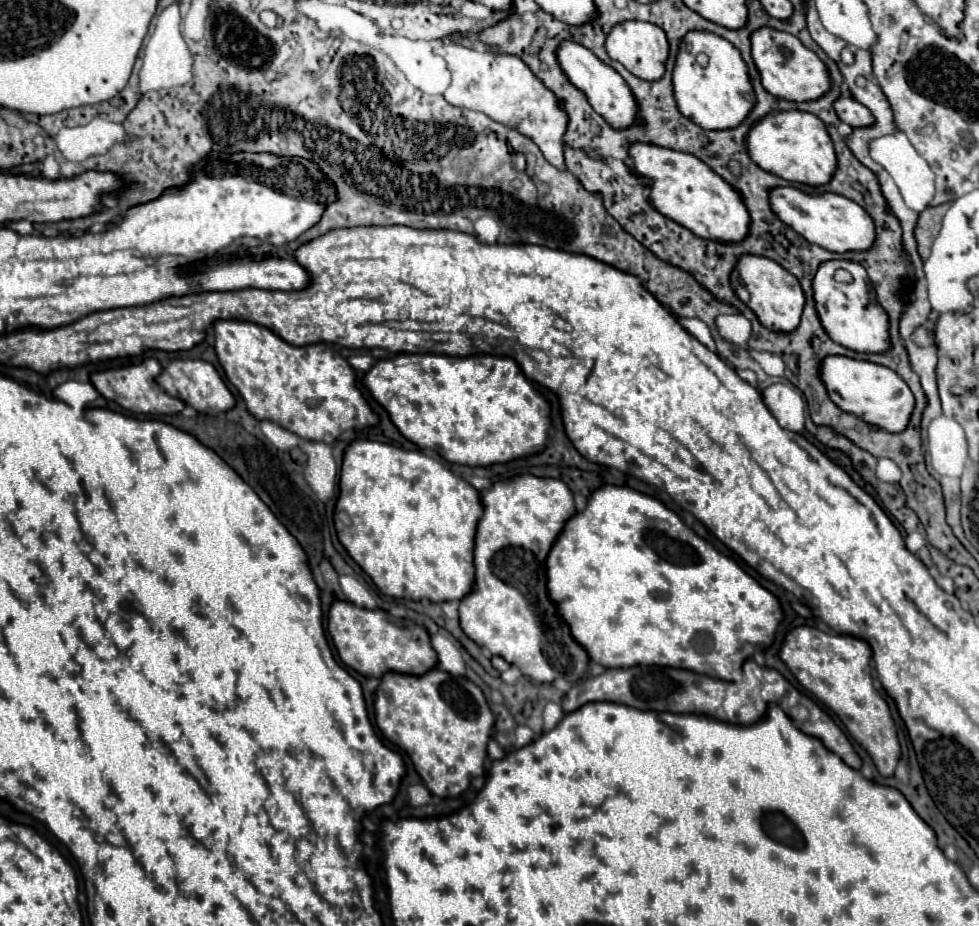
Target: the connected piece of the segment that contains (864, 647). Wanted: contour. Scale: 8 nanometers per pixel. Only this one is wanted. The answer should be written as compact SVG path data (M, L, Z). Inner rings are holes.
M798 626L784 636L778 656L808 692L838 714L850 736L872 756L878 772L892 776L900 758L900 744L888 704L872 686L872 650L866 640L850 634L828 634L812 626Z

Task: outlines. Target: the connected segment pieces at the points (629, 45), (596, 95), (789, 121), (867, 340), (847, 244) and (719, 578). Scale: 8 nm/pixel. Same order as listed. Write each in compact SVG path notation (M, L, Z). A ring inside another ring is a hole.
M628 20L612 28L606 38L606 52L612 60L618 60L634 76L640 76L644 80L658 80L664 74L664 62L668 58L668 40L662 28L650 22Z
M564 40L562 44L558 44L556 50L556 58L558 64L562 68L562 72L568 76L568 80L586 94L590 106L612 126L612 128L626 128L630 124L638 122L638 106L636 100L628 88L628 84L624 82L624 78L610 68L608 64L604 64L602 60L598 60L598 56L594 56L588 48L584 48L582 44Z
M802 110L770 112L770 116L756 120L746 134L746 150L762 170L790 182L820 186L826 184L836 170L836 154L826 126L814 114Z
M850 260L822 262L818 266L818 272L814 274L812 288L814 288L814 302L816 302L818 318L822 320L826 334L834 342L838 342L854 352L866 352L866 354L888 350L888 346L890 346L890 342L888 342L888 316L880 308L880 304L874 300L872 288L868 286L868 274L860 264L850 262ZM838 268L848 270L852 274L852 280L850 282L834 280L834 272Z
M776 186L770 190L770 208L772 212L788 224L792 230L796 230L800 236L804 236L810 244L818 244L830 252L848 252L848 250L868 250L874 242L874 222L866 214L862 206L856 202L824 192L824 194L808 194L804 190L798 190L794 186Z
M602 484L600 488L596 488L590 494L584 512L576 512L574 516L570 516L564 522L564 528L558 534L558 538L552 544L548 558L546 558L546 578L548 578L546 592L550 596L550 602L556 604L558 616L562 616L562 620L566 620L574 640L578 640L578 644L582 644L582 648L586 648L590 662L602 664L604 668L628 668L628 666L640 666L640 664L644 664L644 666L672 666L672 668L684 668L684 670L692 670L698 674L706 674L710 678L734 680L734 672L738 672L742 668L744 660L748 660L754 654L754 650L764 650L772 644L776 628L782 620L782 610L780 610L778 600L766 588L762 588L752 576L748 576L734 560L718 554L706 540L696 536L660 500L640 494L640 492L626 488L626 486Z

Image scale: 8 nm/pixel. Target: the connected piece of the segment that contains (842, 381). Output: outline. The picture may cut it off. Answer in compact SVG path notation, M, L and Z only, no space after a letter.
M826 356L826 360L822 360L820 376L830 400L844 412L854 414L868 424L884 428L886 432L902 432L908 426L910 414L914 410L914 396L894 370L868 360Z

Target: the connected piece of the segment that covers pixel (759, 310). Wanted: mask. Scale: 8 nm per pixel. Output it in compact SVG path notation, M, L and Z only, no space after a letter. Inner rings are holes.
M742 254L730 274L730 284L736 296L758 316L760 324L774 330L774 332L790 332L798 326L800 314L804 308L804 292L798 280L786 272L778 262L756 256L756 254Z

